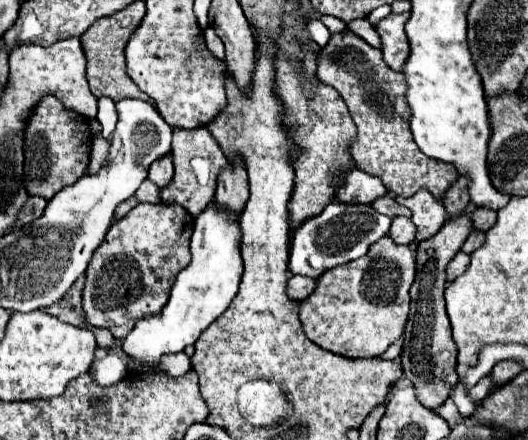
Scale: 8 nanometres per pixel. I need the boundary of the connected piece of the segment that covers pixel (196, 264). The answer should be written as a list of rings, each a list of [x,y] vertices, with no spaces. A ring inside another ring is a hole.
[[[210,204],[196,218],[190,250],[192,260],[184,270],[180,270],[180,276],[176,276],[170,298],[162,312],[158,316],[142,318],[122,342],[122,350],[126,352],[126,356],[146,368],[154,368],[160,364],[162,356],[178,354],[186,346],[194,344],[198,336],[228,308],[238,292],[242,276],[238,222],[232,222],[232,218],[228,218],[224,210],[216,210]]]

